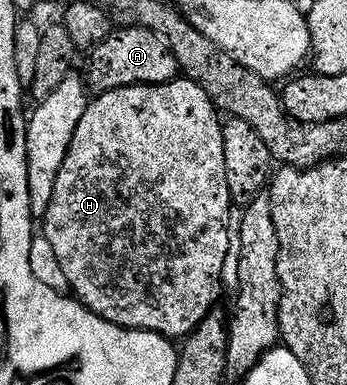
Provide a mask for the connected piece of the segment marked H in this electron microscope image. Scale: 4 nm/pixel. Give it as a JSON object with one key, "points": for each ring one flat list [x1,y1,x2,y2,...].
{"points":[[175,79,166,85,129,85,123,89,113,89,97,94,87,104,84,119,80,119,80,127,76,127,76,135,72,135,68,155,64,155,60,175,56,175,56,187,52,187,52,203,48,203,44,218,44,236,56,250,56,259,60,259,60,268,64,270,64,276,70,284,69,292,108,323,122,329,158,333,167,339,185,339,215,308,218,288,224,282,226,261,232,255,232,202,228,191,228,175,224,171,223,122,218,121,218,117,220,118,219,110,214,108,212,99,208,99,206,92,196,83,185,79]]}

